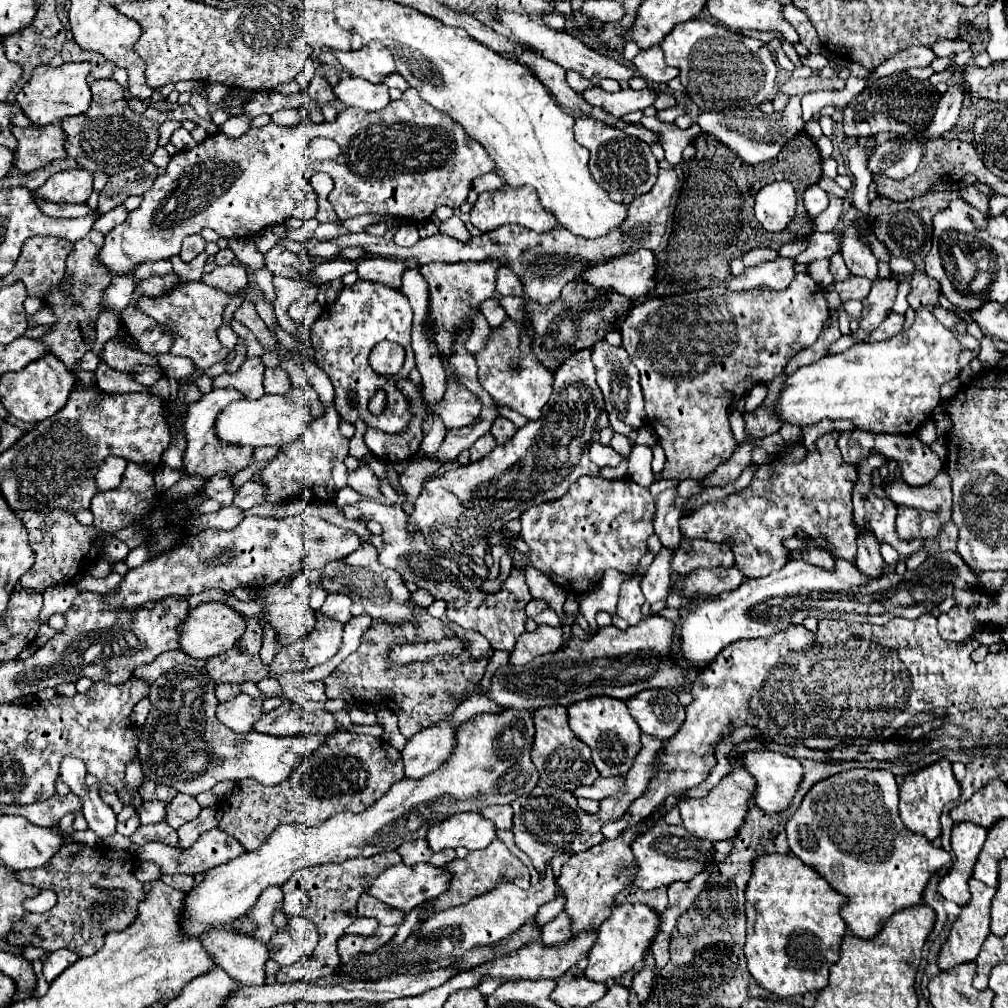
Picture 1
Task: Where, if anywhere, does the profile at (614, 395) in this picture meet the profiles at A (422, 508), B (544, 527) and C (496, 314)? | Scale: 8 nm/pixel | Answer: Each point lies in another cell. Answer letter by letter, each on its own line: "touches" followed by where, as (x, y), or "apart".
A: touches (599, 387)
B: apart
C: apart

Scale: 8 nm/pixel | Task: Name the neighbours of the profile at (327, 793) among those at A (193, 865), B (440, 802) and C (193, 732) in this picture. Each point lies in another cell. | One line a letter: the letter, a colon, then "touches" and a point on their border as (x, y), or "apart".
A: touches (233, 837)
B: touches (327, 818)
C: touches (289, 774)

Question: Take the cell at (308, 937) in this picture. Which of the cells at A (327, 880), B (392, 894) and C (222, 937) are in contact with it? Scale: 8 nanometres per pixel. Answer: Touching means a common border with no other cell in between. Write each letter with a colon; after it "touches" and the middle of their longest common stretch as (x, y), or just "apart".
A: touches (316, 943)
B: apart
C: touches (267, 951)

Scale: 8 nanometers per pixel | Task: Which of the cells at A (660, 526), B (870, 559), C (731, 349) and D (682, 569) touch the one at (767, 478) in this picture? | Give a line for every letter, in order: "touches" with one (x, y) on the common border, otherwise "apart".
A: touches (678, 526)
B: touches (856, 549)
C: apart
D: touches (716, 542)

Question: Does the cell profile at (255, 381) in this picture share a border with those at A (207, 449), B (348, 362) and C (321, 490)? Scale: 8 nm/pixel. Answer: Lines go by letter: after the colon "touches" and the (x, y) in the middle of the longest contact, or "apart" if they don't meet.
A: touches (232, 388)
B: apart
C: apart

